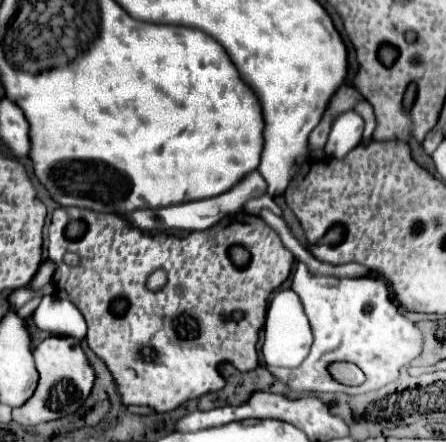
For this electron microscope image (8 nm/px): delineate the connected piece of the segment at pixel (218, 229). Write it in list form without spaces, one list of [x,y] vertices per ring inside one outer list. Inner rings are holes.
[[[58,207],[52,213],[48,239],[50,259],[60,265],[56,273],[56,287],[64,291],[84,315],[88,323],[88,347],[112,371],[124,405],[146,405],[160,413],[172,411],[178,405],[206,393],[220,391],[226,385],[218,369],[222,363],[232,363],[242,373],[258,367],[256,343],[266,321],[268,297],[288,279],[294,261],[292,253],[282,245],[278,233],[260,217],[246,213],[230,215],[228,221],[218,223],[208,231],[194,231],[186,237],[176,237],[144,235],[112,213]],[[238,245],[250,253],[250,261],[240,267],[230,257],[230,249]],[[68,251],[82,257],[78,267],[64,265],[62,257]],[[156,269],[166,271],[168,283],[160,291],[150,291],[146,287],[146,279]]]

